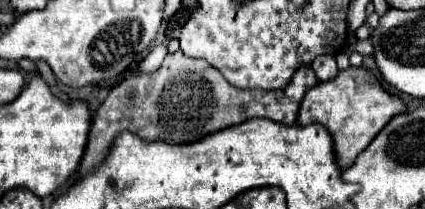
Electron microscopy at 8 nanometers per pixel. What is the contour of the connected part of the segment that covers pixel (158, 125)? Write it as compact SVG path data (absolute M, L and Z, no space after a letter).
M182 52L168 54L162 68L152 74L132 74L114 86L92 118L88 148L84 152L78 178L94 170L106 158L106 152L122 130L130 130L144 140L194 142L206 134L246 122L250 118L268 118L278 124L296 124L304 92L316 86L318 78L310 66L300 66L284 90L238 90L212 68L206 60L188 58Z

